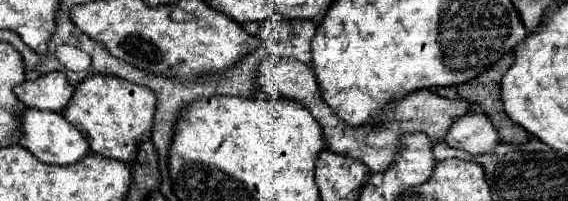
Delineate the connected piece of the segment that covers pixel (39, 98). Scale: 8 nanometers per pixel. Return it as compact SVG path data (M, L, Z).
M48 73L38 77L36 81L26 81L24 85L16 87L18 99L34 109L48 109L48 111L64 111L66 105L74 97L74 87L70 85L64 73Z

